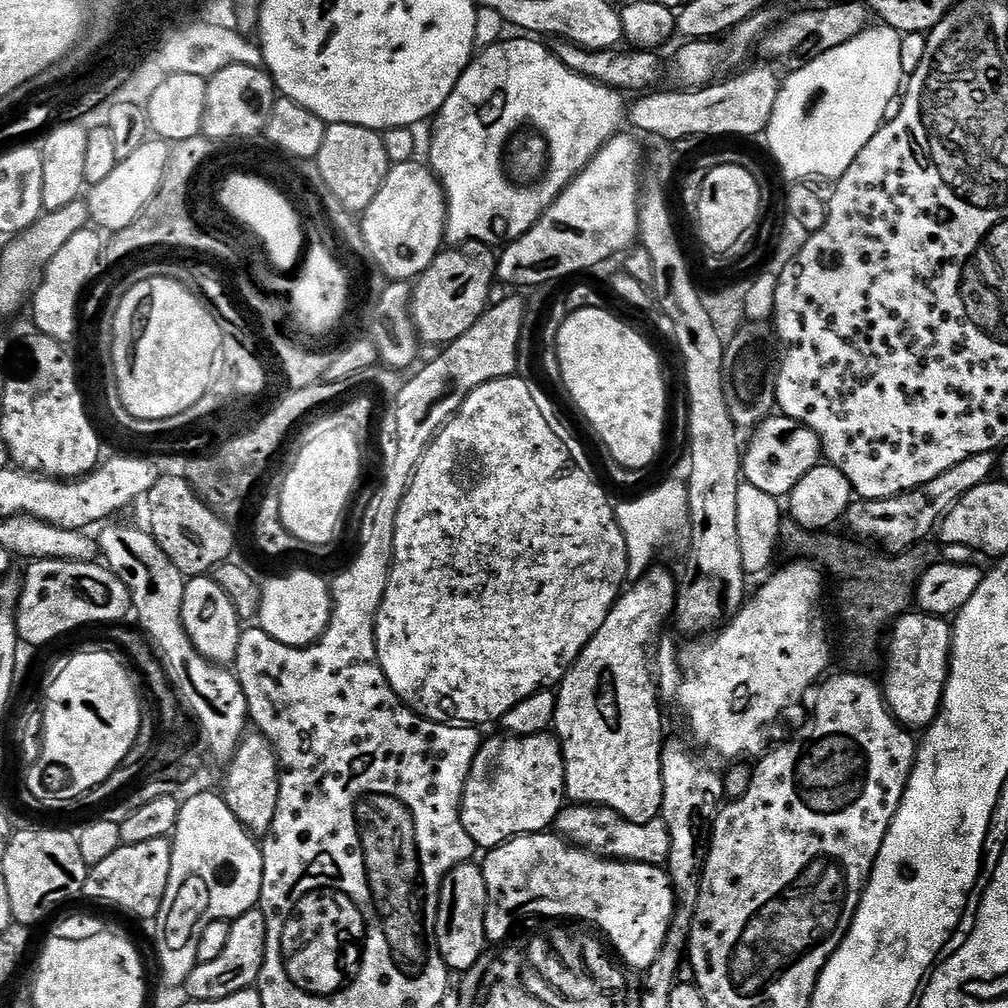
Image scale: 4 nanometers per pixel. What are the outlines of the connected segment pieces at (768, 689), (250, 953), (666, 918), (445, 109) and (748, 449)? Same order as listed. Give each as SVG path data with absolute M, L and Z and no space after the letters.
M788 563L792 564L785 568L777 567L767 577L769 580L735 609L736 617L732 621L729 619L715 634L707 638L689 639L684 642L688 644L682 645L680 649L676 649L674 641L661 639L660 649L659 644L655 649L654 676L658 681L659 699L665 705L673 704L676 707L677 714L684 719L692 735L691 743L716 756L732 760L750 751L756 735L791 700L798 699L816 679L819 681L832 660L828 632L824 629L824 612L820 609L825 577L815 563Z
M254 907L237 920L230 923L230 939L222 954L214 958L214 962L197 964L196 969L186 978L182 985L188 1000L217 1000L230 998L230 994L238 994L242 990L253 987L259 981L264 951L266 950L266 918L259 907Z
M552 830L515 836L485 856L488 857L482 860L482 867L488 891L486 941L507 941L512 920L519 916L565 916L593 924L629 969L648 969L663 950L676 909L676 891L663 867L607 860L569 844Z
M508 39L487 45L473 59L431 125L432 145L426 160L444 187L444 238L452 246L469 242L507 246L522 238L558 199L560 191L626 124L625 93L570 70L539 39Z
M773 414L751 429L742 452L742 476L747 484L756 486L765 494L777 498L787 497L803 476L810 474L821 463L820 439L804 424L794 422L788 416Z

